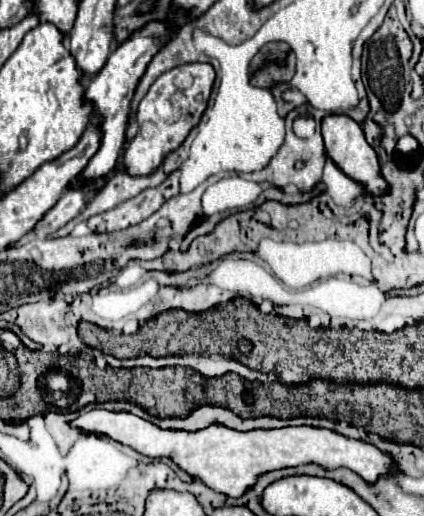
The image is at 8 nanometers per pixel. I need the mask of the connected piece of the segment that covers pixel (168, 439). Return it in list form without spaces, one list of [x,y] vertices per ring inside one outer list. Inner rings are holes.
[[[90,410],[80,414],[70,426],[84,432],[104,434],[120,444],[126,444],[148,458],[170,458],[178,468],[190,476],[202,480],[208,488],[222,492],[226,496],[238,498],[244,494],[244,488],[252,486],[262,472],[298,466],[298,464],[320,464],[324,468],[346,466],[360,474],[366,482],[376,482],[380,476],[386,476],[394,470],[394,462],[388,454],[382,454],[372,444],[362,440],[350,440],[338,432],[312,426],[286,426],[274,430],[230,430],[228,426],[208,426],[202,430],[164,430],[152,422],[130,414],[130,412],[110,412],[110,410]]]

